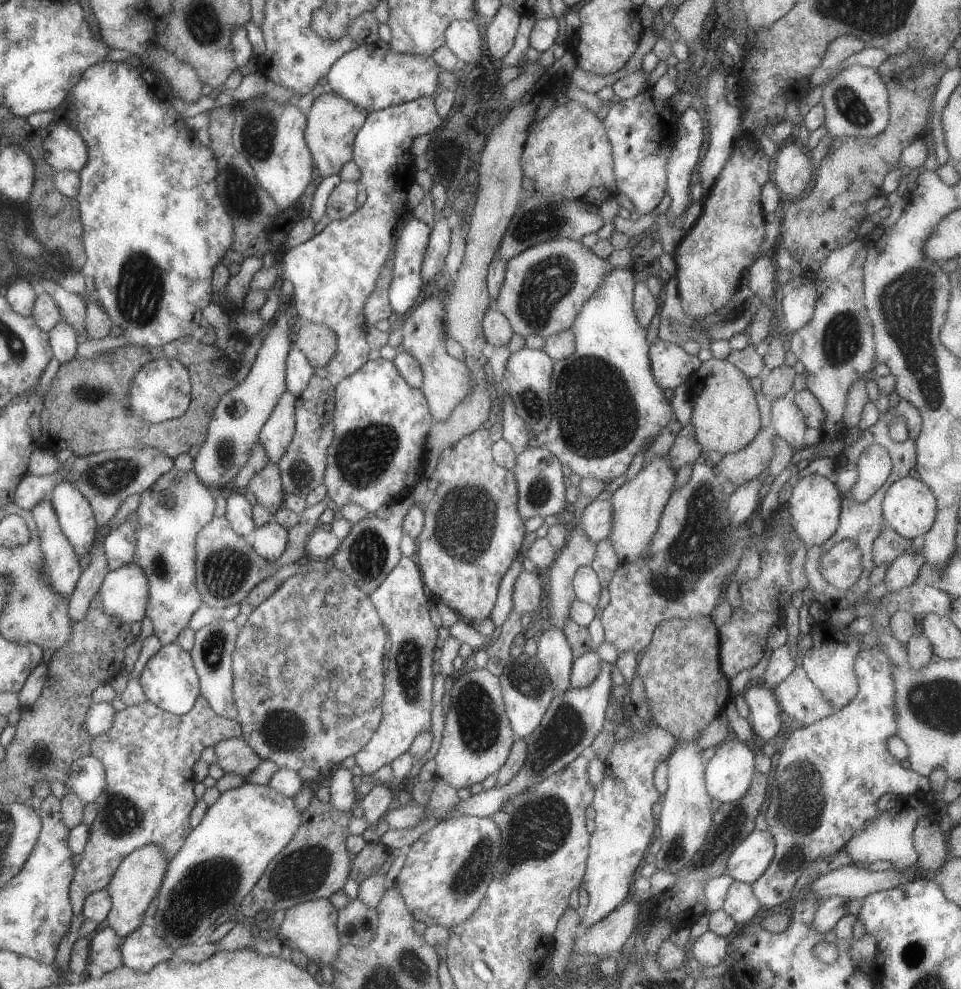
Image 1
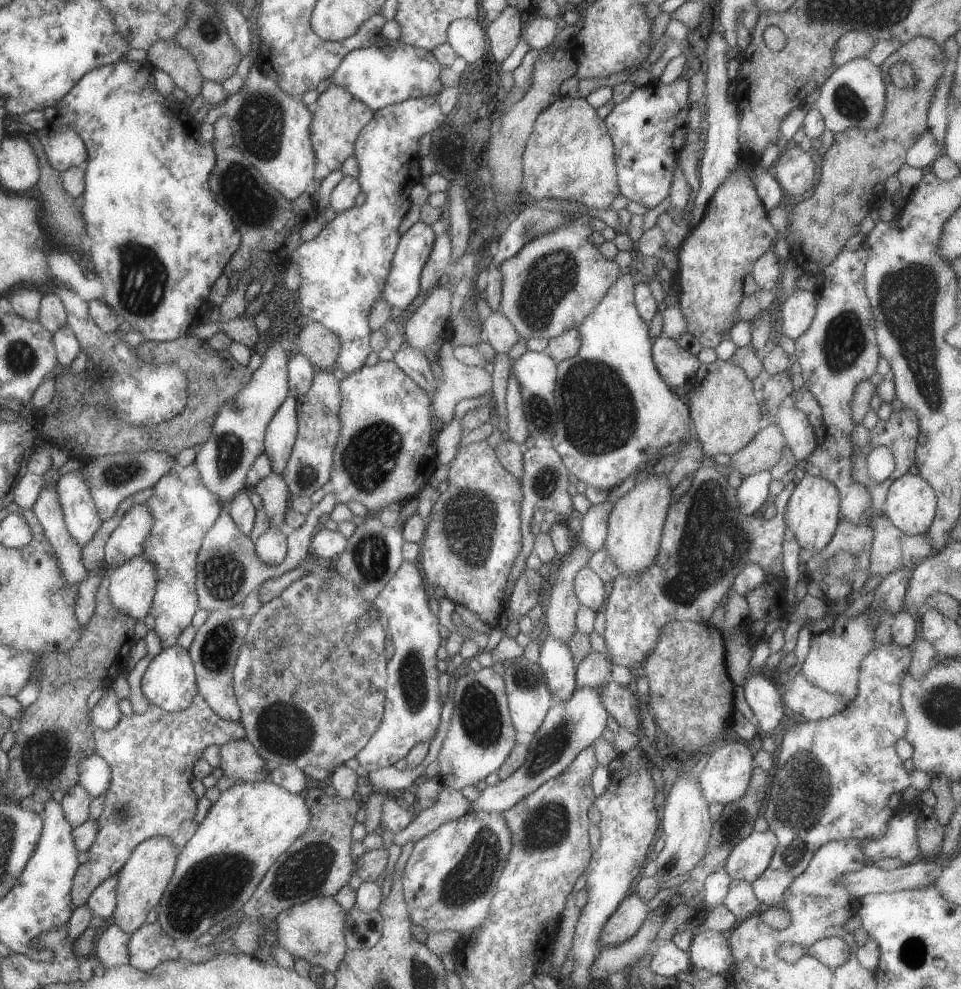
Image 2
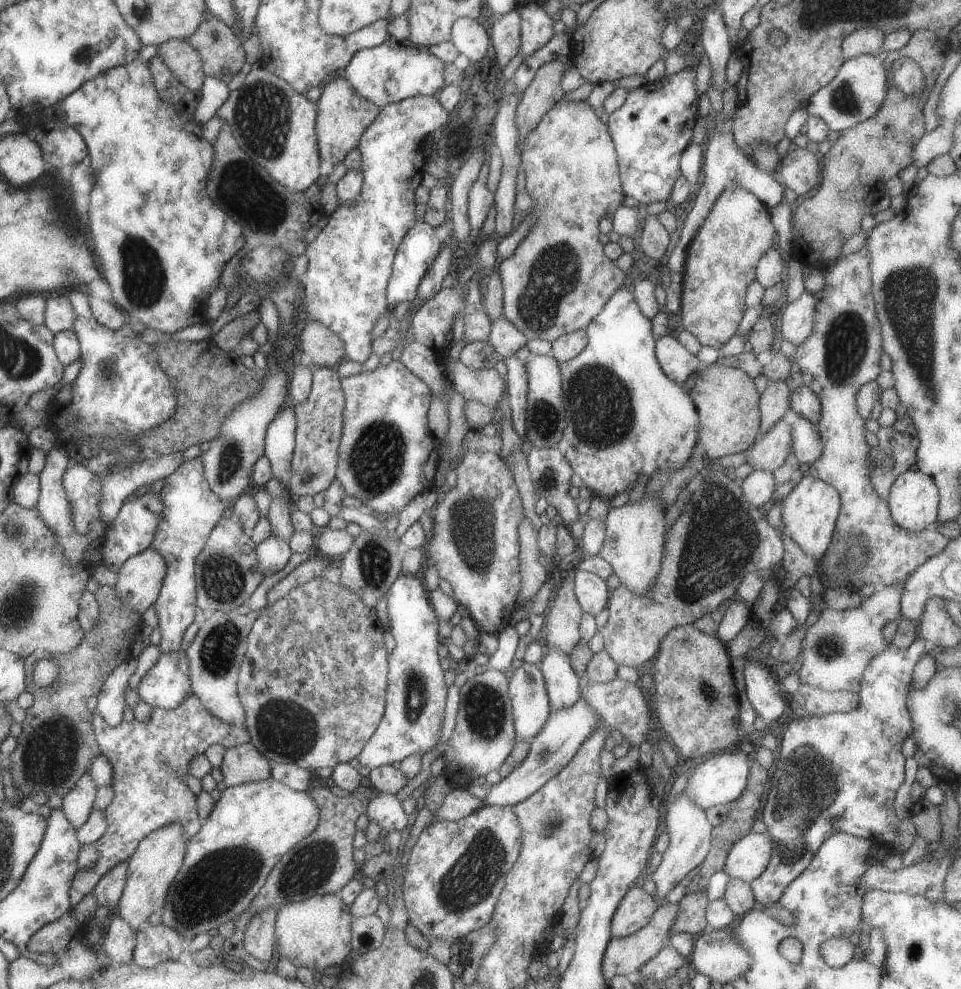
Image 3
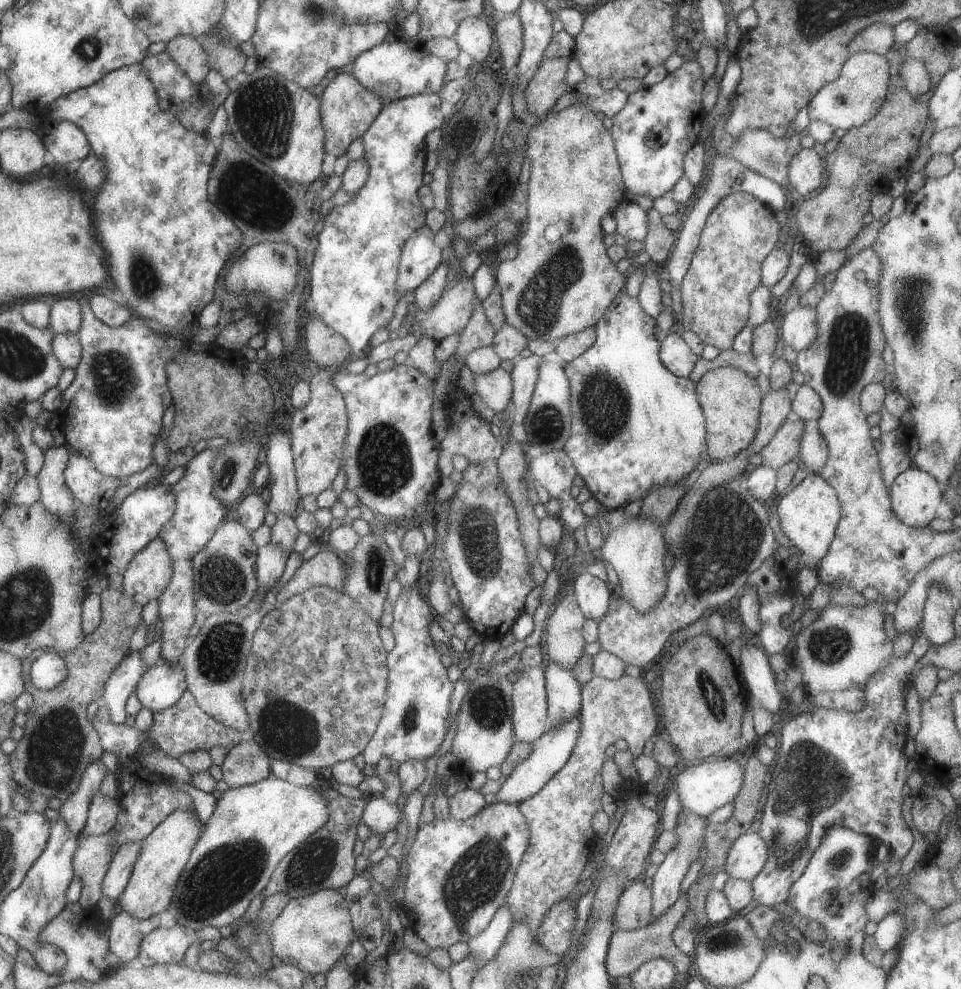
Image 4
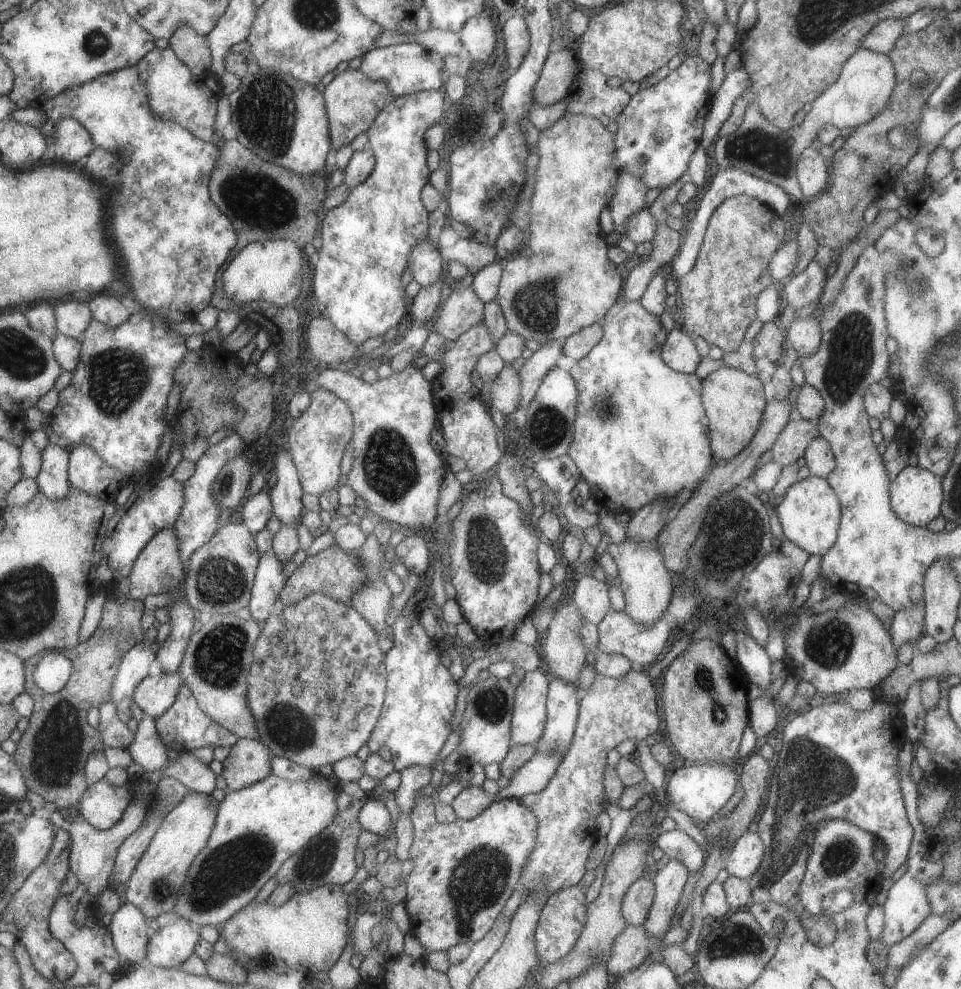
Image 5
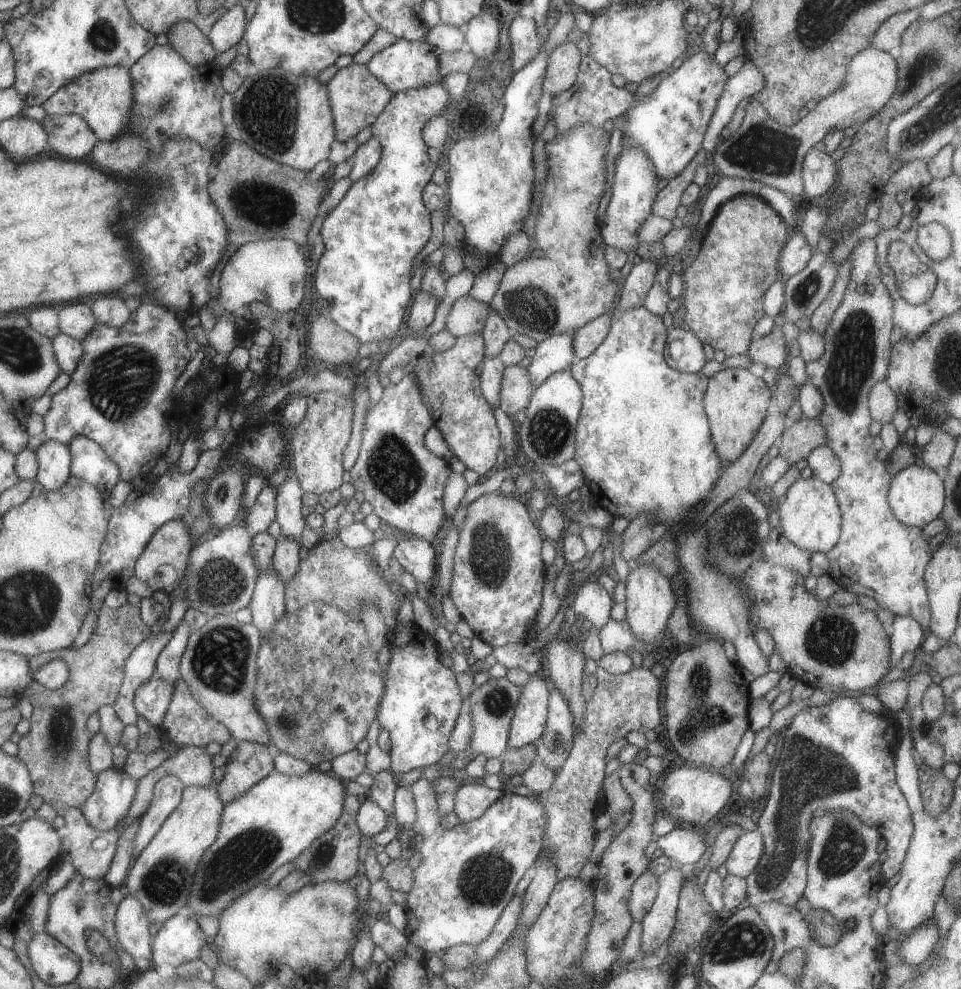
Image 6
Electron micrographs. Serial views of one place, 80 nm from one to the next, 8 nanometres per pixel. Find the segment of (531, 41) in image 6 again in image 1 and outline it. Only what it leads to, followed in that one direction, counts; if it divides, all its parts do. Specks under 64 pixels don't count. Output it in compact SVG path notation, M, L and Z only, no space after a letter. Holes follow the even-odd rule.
M501 5L489 19L485 30L485 44L493 58L505 56L513 46L513 38L519 26L519 14L509 7Z

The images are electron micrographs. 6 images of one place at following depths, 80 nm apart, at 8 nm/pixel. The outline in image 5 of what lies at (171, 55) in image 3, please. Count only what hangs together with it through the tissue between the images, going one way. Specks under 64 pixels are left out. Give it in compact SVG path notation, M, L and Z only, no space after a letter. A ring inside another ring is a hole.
M185 23L179 25L168 38L169 48L196 77L201 77L201 73L210 68L212 61L210 48L205 45L205 40L206 37L197 34Z

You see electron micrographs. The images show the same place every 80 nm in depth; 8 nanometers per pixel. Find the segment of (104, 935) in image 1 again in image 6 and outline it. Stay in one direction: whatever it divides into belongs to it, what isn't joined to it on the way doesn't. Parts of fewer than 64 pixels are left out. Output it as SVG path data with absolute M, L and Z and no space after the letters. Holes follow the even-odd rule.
M129 894L118 902L114 918L117 946L135 958L151 960L149 950L149 920L140 902Z

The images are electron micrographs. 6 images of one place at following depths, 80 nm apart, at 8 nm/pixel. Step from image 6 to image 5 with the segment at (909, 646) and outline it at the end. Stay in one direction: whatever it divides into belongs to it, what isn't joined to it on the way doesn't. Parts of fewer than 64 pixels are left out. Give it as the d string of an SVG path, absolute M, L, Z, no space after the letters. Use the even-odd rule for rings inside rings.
M921 600L915 606L894 611L888 633L896 652L902 644L911 643L914 645L916 640L923 634L923 607Z

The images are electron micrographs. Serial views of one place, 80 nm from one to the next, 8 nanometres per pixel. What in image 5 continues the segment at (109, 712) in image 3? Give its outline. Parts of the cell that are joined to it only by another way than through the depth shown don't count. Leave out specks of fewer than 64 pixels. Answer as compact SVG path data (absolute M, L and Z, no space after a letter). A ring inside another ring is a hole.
M142 638L122 658L115 682L112 683L110 702L116 706L115 712L123 723L131 718L129 706L133 702L133 691L147 676L147 668L155 659L157 644L155 639Z

